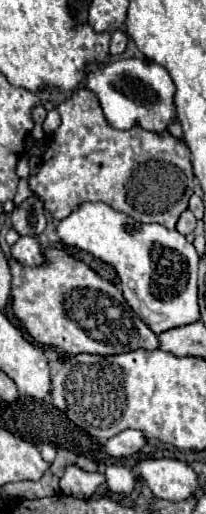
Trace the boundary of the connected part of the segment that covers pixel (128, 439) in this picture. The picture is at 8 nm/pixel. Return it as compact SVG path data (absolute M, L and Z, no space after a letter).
M124 430L110 440L104 442L104 450L112 458L122 458L122 456L132 456L136 454L142 446L146 444L146 438L138 430Z

